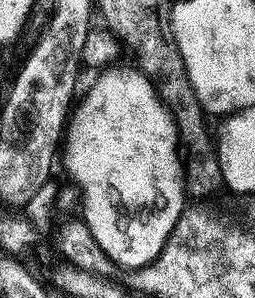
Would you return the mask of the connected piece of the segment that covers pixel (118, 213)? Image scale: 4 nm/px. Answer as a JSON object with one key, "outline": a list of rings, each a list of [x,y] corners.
{"outline":[[[120,66],[101,70],[92,88],[85,93],[84,101],[77,104],[64,139],[64,163],[84,194],[84,223],[90,233],[94,233],[94,241],[102,245],[108,260],[115,266],[117,263],[120,267],[143,269],[160,256],[180,214],[186,209],[184,169],[176,124],[158,97],[153,82],[135,66]]]}

